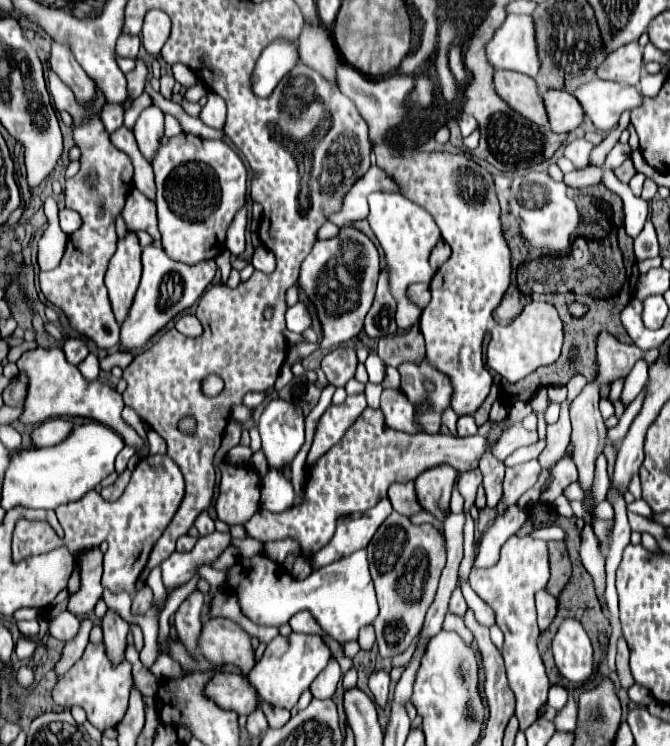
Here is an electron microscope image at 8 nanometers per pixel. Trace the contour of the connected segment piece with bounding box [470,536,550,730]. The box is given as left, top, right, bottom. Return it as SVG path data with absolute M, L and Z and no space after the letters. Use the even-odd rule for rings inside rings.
M512 536L506 540L500 552L496 566L488 570L472 568L470 586L474 592L492 606L496 612L496 626L504 632L504 664L508 672L510 688L516 696L516 718L520 720L520 730L526 730L534 720L538 720L540 708L546 704L548 678L544 672L542 658L538 654L538 624L534 596L538 590L546 588L550 580L550 562L548 562L548 542L536 540L532 536Z

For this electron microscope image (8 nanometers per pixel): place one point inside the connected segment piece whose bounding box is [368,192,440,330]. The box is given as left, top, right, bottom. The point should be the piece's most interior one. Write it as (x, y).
(406, 233)

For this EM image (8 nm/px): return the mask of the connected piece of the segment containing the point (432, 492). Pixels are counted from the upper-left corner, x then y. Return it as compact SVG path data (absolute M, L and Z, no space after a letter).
M436 466L422 472L414 482L418 504L440 522L444 522L450 512L450 494L456 486L456 478L458 474L450 466Z

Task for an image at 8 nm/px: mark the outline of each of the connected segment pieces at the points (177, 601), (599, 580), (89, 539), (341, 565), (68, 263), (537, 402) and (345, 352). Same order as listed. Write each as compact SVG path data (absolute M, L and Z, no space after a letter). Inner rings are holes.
M195 574L194 578L186 584L180 586L172 592L167 598L164 608L159 616L159 642L169 635L170 624L169 619L178 610L180 604L196 589L200 579L199 574Z
M592 517L592 521L588 525L586 525L581 532L581 544L580 544L580 558L582 564L586 566L586 570L592 574L592 578L594 578L594 587L596 590L597 597L599 600L604 600L605 598L605 588L606 588L606 572L605 572L605 557L600 554L600 550L598 550L598 542L594 540L596 536L594 536L594 532L592 532L592 522L594 521L594 517Z
M146 456L138 462L124 494L116 502L104 502L95 490L86 493L80 500L58 506L56 516L64 528L66 548L76 554L108 542L104 554L104 576L102 586L110 592L134 592L134 584L144 570L150 550L162 536L170 520L174 518L180 502L184 498L184 478L182 472L168 456Z
M358 550L324 568L314 570L304 580L294 580L280 564L264 554L254 558L240 558L228 572L228 586L236 590L242 612L262 626L284 626L296 612L310 610L326 634L340 644L358 640L364 626L370 626L378 616L376 592L372 586L366 550Z
M94 116L84 126L74 126L74 142L82 150L80 172L66 180L64 196L66 208L72 208L82 214L82 228L68 236L66 254L58 268L52 272L40 272L40 290L42 294L58 308L64 310L70 324L84 334L84 338L96 342L100 348L112 348L118 344L120 326L114 320L108 292L104 286L106 266L116 250L116 216L122 212L126 194L132 188L134 166L122 150L114 148L108 140L100 116Z
M538 388L536 390L536 394L532 396L532 400L530 400L530 406L532 406L532 410L534 412L540 412L540 410L546 410L548 408L548 394L546 394L546 388Z
M338 346L330 350L322 360L322 370L328 378L328 384L332 386L346 386L350 378L354 378L356 370L356 352L350 346Z

